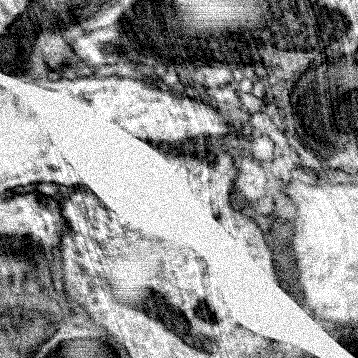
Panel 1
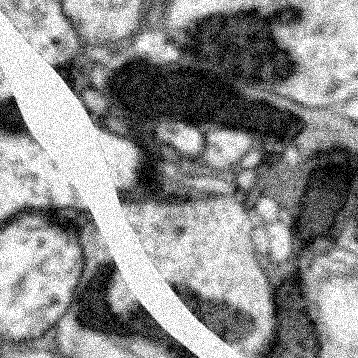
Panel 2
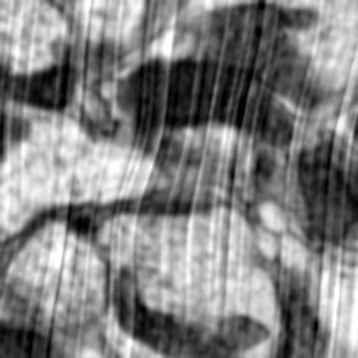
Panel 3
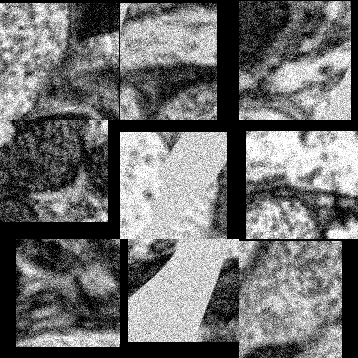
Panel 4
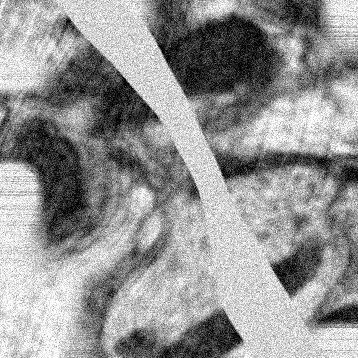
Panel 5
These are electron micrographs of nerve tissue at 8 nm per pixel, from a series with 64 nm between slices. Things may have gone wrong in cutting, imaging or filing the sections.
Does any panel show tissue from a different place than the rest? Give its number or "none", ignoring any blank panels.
none

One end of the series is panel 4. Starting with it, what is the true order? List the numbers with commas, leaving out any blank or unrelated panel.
4, 1, 5, 3, 2

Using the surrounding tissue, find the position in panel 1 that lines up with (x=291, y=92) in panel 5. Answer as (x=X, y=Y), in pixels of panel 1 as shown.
(x=112, y=83)

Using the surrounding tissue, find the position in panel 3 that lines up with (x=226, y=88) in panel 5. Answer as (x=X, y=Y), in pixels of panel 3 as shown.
(x=180, y=124)

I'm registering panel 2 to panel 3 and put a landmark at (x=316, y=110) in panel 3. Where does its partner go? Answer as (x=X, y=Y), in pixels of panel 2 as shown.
(x=330, y=97)

